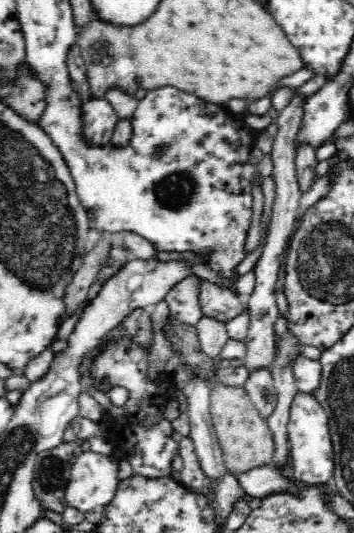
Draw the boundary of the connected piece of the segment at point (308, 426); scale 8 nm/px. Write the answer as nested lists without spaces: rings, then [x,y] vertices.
[[[299,390],[295,393],[286,426],[288,445],[295,466],[294,479],[306,485],[325,485],[333,482],[335,461],[330,426],[325,409],[314,395],[304,394]]]

